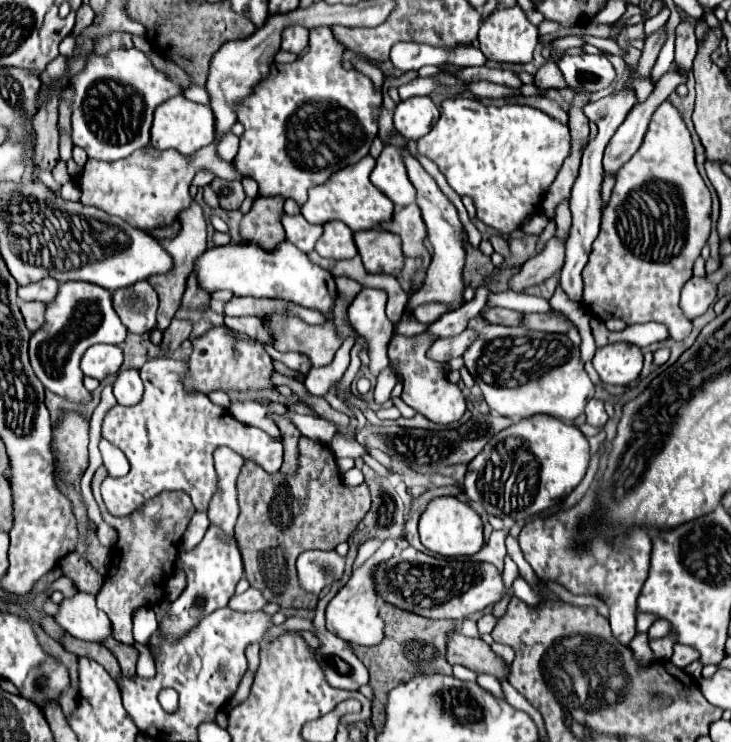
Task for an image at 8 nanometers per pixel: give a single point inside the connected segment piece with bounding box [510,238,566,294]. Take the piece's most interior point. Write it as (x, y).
(538, 268)

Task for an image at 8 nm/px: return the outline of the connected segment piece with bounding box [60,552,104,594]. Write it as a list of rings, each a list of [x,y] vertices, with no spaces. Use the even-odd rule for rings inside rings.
[[[70,552],[68,556],[64,556],[60,562],[60,570],[64,572],[64,576],[72,578],[78,584],[78,590],[82,592],[96,594],[102,588],[104,578],[98,576],[78,552]]]

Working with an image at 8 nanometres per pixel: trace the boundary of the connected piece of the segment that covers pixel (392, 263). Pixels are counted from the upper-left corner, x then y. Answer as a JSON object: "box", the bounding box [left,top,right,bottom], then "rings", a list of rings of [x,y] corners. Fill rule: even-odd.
{"box":[354,230,404,272],"rings":[[[360,230],[354,234],[354,242],[368,272],[400,272],[404,254],[396,234],[386,230]]]}

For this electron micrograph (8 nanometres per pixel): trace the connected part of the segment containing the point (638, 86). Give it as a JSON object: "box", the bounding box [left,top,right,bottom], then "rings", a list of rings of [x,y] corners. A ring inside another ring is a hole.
{"box":[628,72,654,100],"rings":[[[630,72],[630,78],[628,80],[634,84],[634,90],[636,90],[638,100],[646,100],[652,94],[652,90],[654,90],[654,84],[652,82],[646,82],[644,78],[636,78],[632,72]]]}

